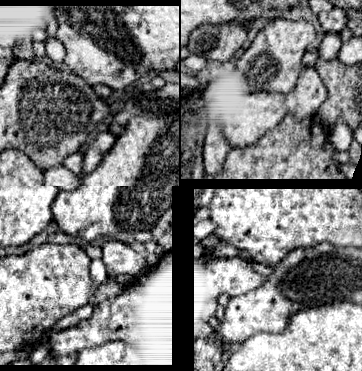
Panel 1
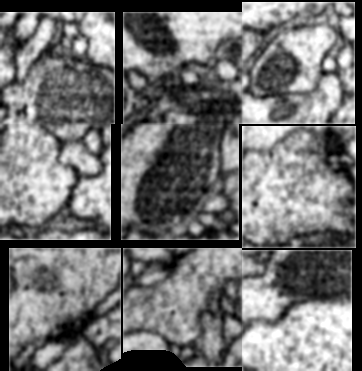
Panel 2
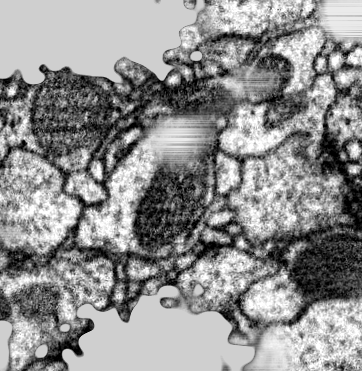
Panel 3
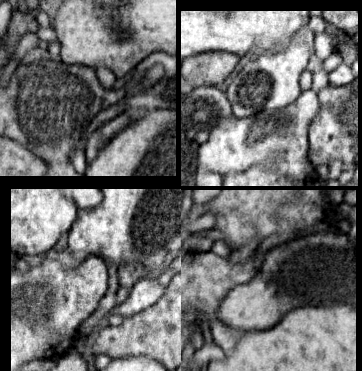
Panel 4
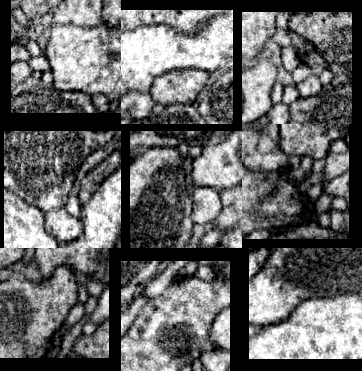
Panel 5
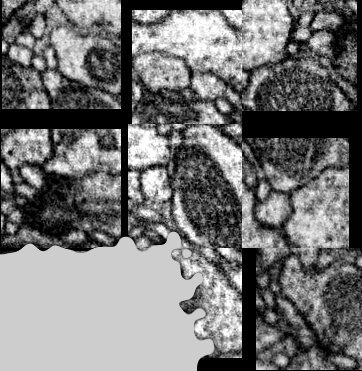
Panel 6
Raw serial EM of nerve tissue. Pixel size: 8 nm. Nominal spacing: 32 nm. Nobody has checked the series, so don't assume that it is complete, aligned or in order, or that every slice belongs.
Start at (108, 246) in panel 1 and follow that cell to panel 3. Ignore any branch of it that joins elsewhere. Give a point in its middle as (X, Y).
(137, 269)

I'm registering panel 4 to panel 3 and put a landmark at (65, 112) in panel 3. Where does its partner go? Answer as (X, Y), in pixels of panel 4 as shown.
(47, 100)

